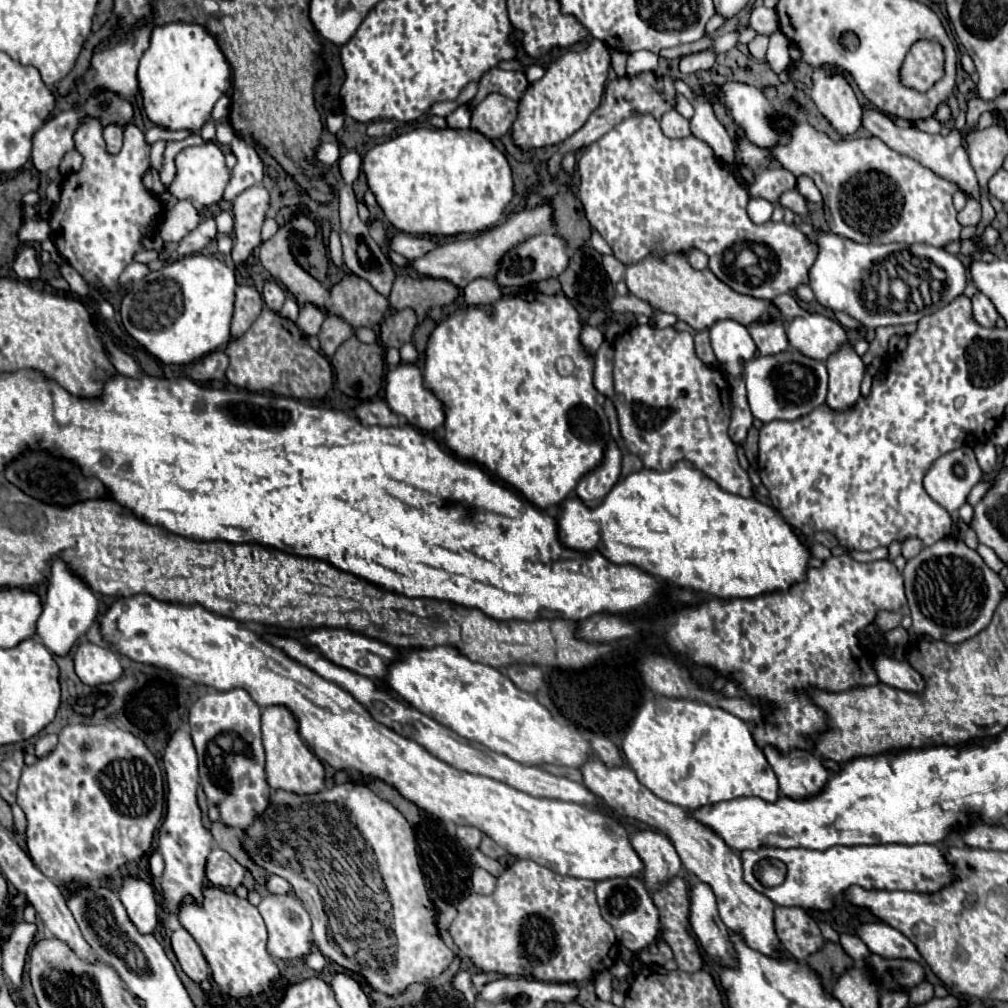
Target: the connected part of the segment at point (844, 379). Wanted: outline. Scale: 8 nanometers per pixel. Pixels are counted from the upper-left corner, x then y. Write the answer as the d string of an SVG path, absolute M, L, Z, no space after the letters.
M843 347L827 359L829 369L829 395L827 407L835 411L847 411L855 407L859 401L859 385L865 373L865 365L861 357L851 349Z

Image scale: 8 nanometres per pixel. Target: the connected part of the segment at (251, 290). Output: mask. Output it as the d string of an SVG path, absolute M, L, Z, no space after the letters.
M239 285L235 295L237 299L235 299L235 313L231 321L231 341L239 339L263 309L263 299L255 287Z

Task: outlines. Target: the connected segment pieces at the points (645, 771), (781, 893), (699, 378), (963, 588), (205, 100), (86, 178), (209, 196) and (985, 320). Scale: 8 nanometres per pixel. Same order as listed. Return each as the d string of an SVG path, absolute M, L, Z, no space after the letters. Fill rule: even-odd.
M659 697L645 703L645 707L647 709L639 709L635 721L631 723L621 751L637 779L657 797L683 809L695 809L695 805L713 805L731 797L763 797L765 801L775 801L775 797L779 797L777 777L763 751L755 745L749 723L723 711L721 707L701 705L687 699L671 701Z
M945 839L935 845L871 845L871 847L845 847L835 845L827 851L813 851L813 849L775 849L763 845L763 849L743 851L743 877L745 881L757 889L759 893L767 895L775 905L781 907L801 907L805 911L829 911L831 907L841 901L843 893L859 885L867 891L917 891L917 893L935 893L943 885L951 885L955 881L957 871L949 861L947 853L953 847L953 839ZM759 859L781 859L787 865L787 877L777 887L763 887L753 877L753 867Z
M637 325L625 331L615 341L615 409L619 413L619 425L625 447L635 453L647 469L671 469L677 461L691 461L701 473L707 473L723 491L751 497L751 481L747 471L737 461L737 447L727 435L729 427L729 383L721 371L701 363L693 349L691 333L667 329L651 329L649 325Z
M945 537L909 559L903 579L913 617L911 641L917 641L917 635L929 633L937 641L963 643L989 625L995 607L1007 593L1001 577L985 565L981 555L953 537Z
M167 23L155 27L151 45L143 53L139 71L139 91L147 117L171 131L199 131L211 119L213 105L231 85L229 63L219 51L215 39L199 25Z
M83 117L79 129L75 131L75 149L83 155L83 165L75 173L67 173L61 183L61 199L51 211L49 227L51 227L51 239L59 251L59 255L87 281L91 291L119 291L119 275L123 269L133 263L135 253L145 251L141 241L145 237L151 237L151 231L159 223L159 215L163 215L165 205L143 185L143 175L151 167L149 149L151 145L145 141L145 133L135 125L125 127L125 141L119 153L109 153L103 139L103 125L97 117Z
M207 141L199 147L185 147L177 157L177 177L169 187L169 193L177 199L189 199L201 207L209 207L217 201L221 201L223 191L227 187L227 181L231 179L231 169L225 163L225 155L221 147L215 141Z
M977 291L977 293L973 295L971 303L973 303L973 317L975 317L975 321L977 321L979 325L983 325L983 327L993 327L999 315L997 315L991 299L985 297L981 291Z

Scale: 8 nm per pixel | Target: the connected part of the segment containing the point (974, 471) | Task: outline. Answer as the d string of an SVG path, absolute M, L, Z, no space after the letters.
M965 445L935 459L925 473L923 485L935 503L945 507L949 513L955 513L981 477L983 471L975 459L975 453Z

